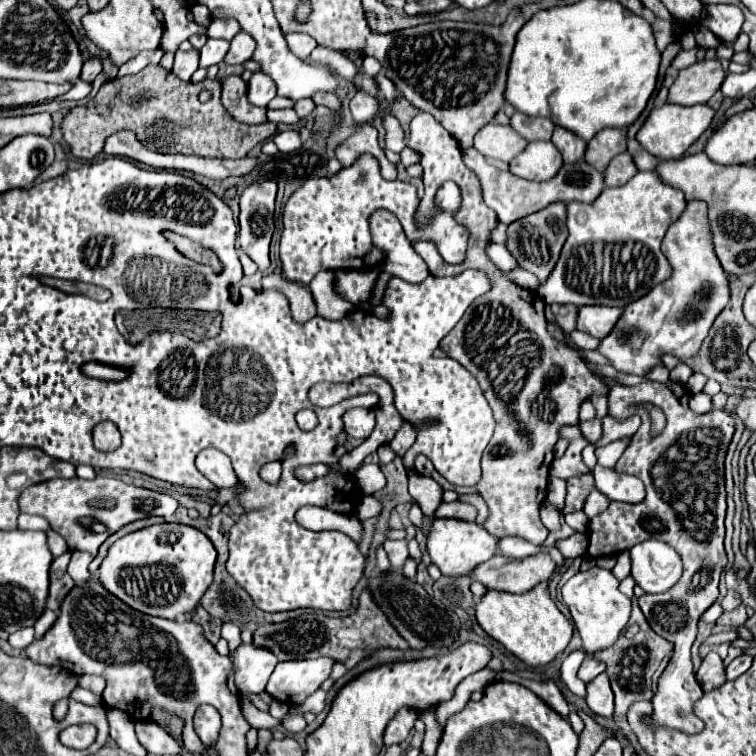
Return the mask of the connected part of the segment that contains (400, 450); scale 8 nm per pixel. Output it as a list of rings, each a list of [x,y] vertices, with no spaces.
[[[404,424],[404,428],[391,440],[392,452],[402,457],[406,450],[414,444],[414,438],[416,438],[416,428],[412,428],[412,424]]]

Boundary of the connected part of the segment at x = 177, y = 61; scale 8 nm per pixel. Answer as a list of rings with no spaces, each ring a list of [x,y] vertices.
[[[178,50],[176,52],[176,58],[174,58],[174,66],[172,66],[172,72],[184,80],[184,82],[190,82],[192,74],[198,70],[198,50],[192,50],[192,52],[182,52]]]

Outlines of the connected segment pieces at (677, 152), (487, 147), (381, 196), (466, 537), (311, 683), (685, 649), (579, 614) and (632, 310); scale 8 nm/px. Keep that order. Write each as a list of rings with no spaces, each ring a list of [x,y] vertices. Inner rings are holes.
[[[664,104],[654,108],[642,128],[636,134],[636,140],[656,158],[660,160],[674,160],[680,158],[692,142],[698,140],[698,136],[710,126],[714,118],[714,110],[706,104],[696,104],[696,106],[678,106],[678,104]]]
[[[486,124],[476,132],[474,136],[474,148],[484,154],[486,158],[496,158],[502,162],[510,162],[516,158],[528,142],[520,138],[510,126],[500,126],[500,124]]]
[[[360,154],[358,160],[348,166],[342,168],[340,172],[332,174],[332,176],[324,176],[324,178],[308,178],[286,202],[284,206],[284,230],[282,230],[282,240],[280,240],[280,260],[282,260],[282,274],[284,278],[292,278],[292,282],[300,282],[300,284],[310,284],[310,280],[320,272],[320,270],[344,270],[348,268],[348,260],[350,258],[364,258],[368,250],[372,250],[370,244],[370,230],[368,230],[368,216],[372,214],[372,210],[376,208],[386,208],[390,212],[394,212],[398,216],[398,220],[402,222],[402,228],[406,230],[406,238],[410,242],[418,242],[418,240],[428,240],[428,242],[436,242],[438,244],[438,252],[440,256],[448,262],[448,264],[460,264],[464,260],[464,252],[466,252],[466,240],[468,240],[468,232],[464,226],[456,224],[452,218],[452,212],[458,208],[460,204],[460,192],[458,186],[452,181],[446,182],[440,186],[440,190],[436,193],[436,203],[442,208],[442,214],[438,214],[428,226],[424,226],[422,230],[416,228],[412,216],[418,208],[418,196],[416,196],[416,188],[412,184],[394,180],[388,182],[382,178],[380,174],[380,164],[372,154]]]
[[[434,518],[432,528],[428,530],[426,550],[432,556],[432,564],[436,564],[446,576],[468,576],[474,566],[490,560],[496,550],[496,538],[490,536],[476,522],[464,522],[458,518]]]
[[[332,658],[278,662],[268,680],[266,692],[274,700],[280,700],[288,706],[300,704],[306,696],[320,688],[330,674],[332,664]]]
[[[642,382],[638,386],[612,386],[610,394],[608,394],[608,416],[612,416],[616,420],[624,420],[624,418],[630,418],[632,414],[642,416],[642,426],[630,438],[630,444],[624,450],[624,454],[620,456],[620,460],[616,462],[614,470],[640,478],[646,486],[646,498],[638,504],[611,501],[606,512],[592,518],[590,526],[588,526],[588,556],[600,558],[600,556],[620,554],[648,538],[670,544],[682,556],[684,574],[676,586],[672,586],[664,594],[644,594],[642,598],[638,598],[638,604],[640,604],[648,624],[652,626],[652,630],[676,646],[666,670],[662,672],[662,676],[658,680],[658,690],[652,698],[652,704],[654,704],[652,714],[644,716],[644,722],[646,722],[646,726],[654,726],[654,728],[674,728],[684,734],[698,734],[700,730],[704,730],[704,722],[692,714],[692,704],[704,692],[702,692],[702,688],[696,680],[694,668],[692,668],[690,646],[696,638],[696,624],[698,624],[700,616],[720,596],[718,582],[720,582],[720,574],[726,566],[726,552],[724,552],[724,544],[722,544],[724,542],[724,514],[726,514],[724,456],[726,456],[726,448],[728,448],[728,442],[734,432],[734,418],[724,410],[710,410],[708,414],[700,414],[700,416],[694,414],[688,408],[688,390],[676,382],[666,382],[666,384]],[[638,402],[652,402],[664,410],[668,424],[660,436],[650,438],[650,418],[644,410],[636,408]]]
[[[592,566],[586,572],[578,572],[562,586],[562,600],[568,606],[574,626],[582,638],[582,650],[586,656],[594,656],[600,650],[614,646],[618,636],[628,624],[630,618],[630,598],[618,590],[618,580],[610,570]]]
[[[704,200],[686,202],[686,210],[664,236],[662,252],[672,266],[672,276],[656,284],[646,296],[626,304],[612,332],[596,348],[618,372],[648,376],[654,366],[662,364],[664,354],[672,354],[680,362],[694,358],[716,316],[730,302],[728,278],[714,252],[708,204]]]

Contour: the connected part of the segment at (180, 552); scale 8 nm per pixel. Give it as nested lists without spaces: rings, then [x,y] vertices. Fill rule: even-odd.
[[[172,522],[152,524],[118,538],[110,546],[98,578],[108,592],[128,602],[134,610],[160,618],[176,618],[192,612],[212,584],[216,554],[210,538],[192,526]]]

